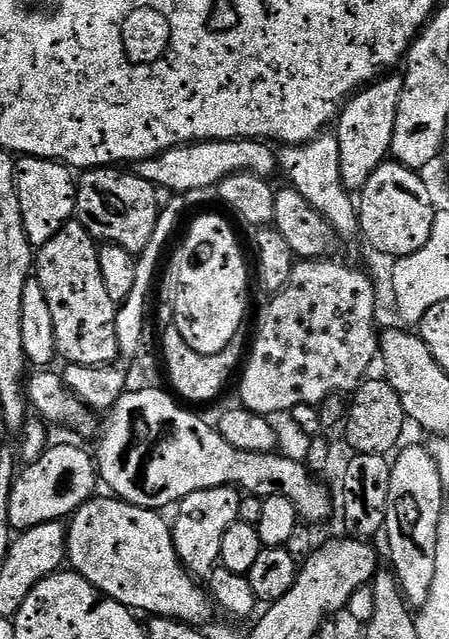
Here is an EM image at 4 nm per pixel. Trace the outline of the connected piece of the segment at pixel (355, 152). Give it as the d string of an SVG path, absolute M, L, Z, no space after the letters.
M395 76L380 77L378 82L373 82L352 94L337 119L337 127L339 126L337 137L341 148L341 176L343 183L352 192L362 191L364 184L369 180L369 176L373 176L375 169L382 162L388 161L393 144L393 128L397 124L397 108L401 104L401 92L403 91L402 77L391 77Z

